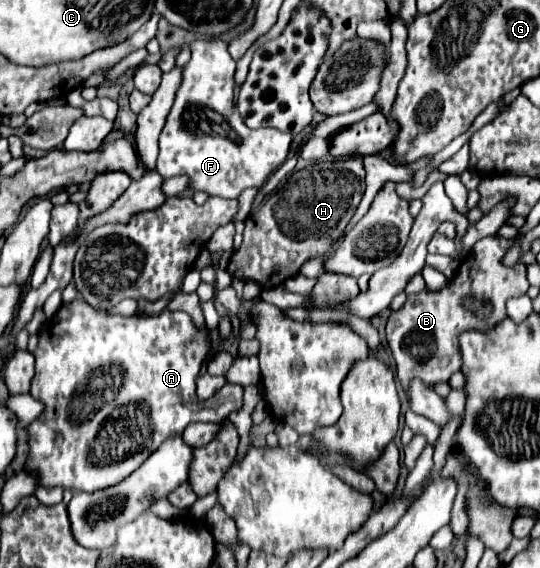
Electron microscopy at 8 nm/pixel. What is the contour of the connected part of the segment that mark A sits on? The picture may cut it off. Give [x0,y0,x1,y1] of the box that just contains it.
[27,298,243,493]

